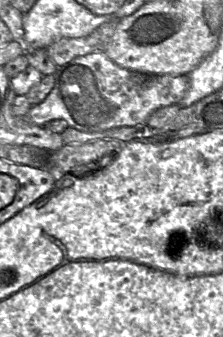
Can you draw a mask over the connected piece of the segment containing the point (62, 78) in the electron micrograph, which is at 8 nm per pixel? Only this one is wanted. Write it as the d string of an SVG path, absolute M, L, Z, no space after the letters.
M93 52L77 57L66 65L58 67L54 76L53 89L43 102L32 106L27 119L38 126L44 126L55 119L62 119L68 126L84 132L99 132L123 126L146 124L149 116L157 109L178 104L189 86L187 75L154 75L128 70L115 64L104 52Z

